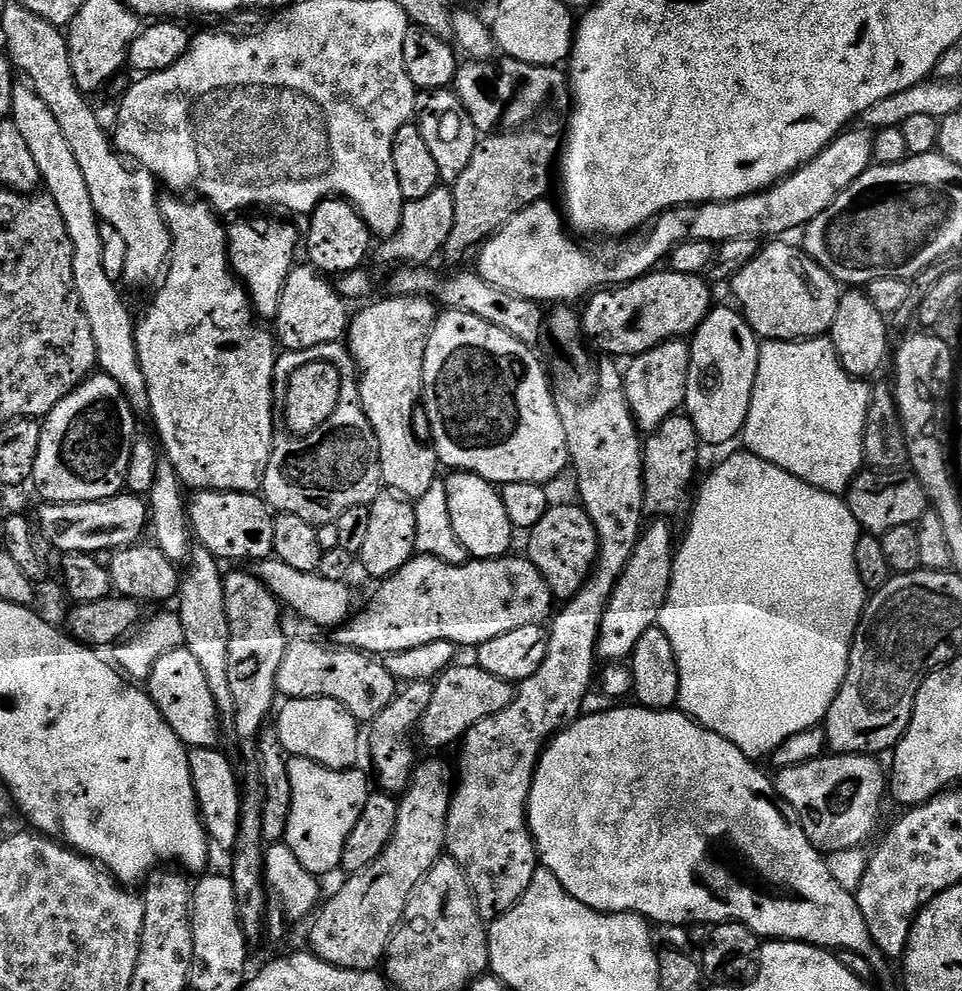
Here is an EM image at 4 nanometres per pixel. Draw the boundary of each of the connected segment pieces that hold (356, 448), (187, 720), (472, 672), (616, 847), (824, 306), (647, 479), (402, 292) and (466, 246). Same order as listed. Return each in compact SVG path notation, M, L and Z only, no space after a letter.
M343 343L323 344L310 350L281 351L274 370L274 394L283 398L290 392L286 386L288 370L312 360L330 360L338 364L338 392L340 404L332 420L322 420L312 430L314 436L306 440L288 440L274 434L270 462L266 466L262 495L277 513L294 514L306 522L321 526L335 524L340 515L351 507L370 506L381 495L380 451L378 438L360 405L360 381L352 353Z
M178 647L164 654L153 663L152 673L146 681L146 691L162 718L178 734L178 738L189 748L215 748L221 742L220 723L222 717L214 702L214 694L206 682L202 666L186 647Z
M475 663L462 664L447 668L435 681L430 706L424 711L418 725L419 739L422 744L424 739L428 748L459 745L462 737L474 726L478 726L482 718L490 718L510 706L514 695L513 685L507 684L502 678L494 678L494 674L486 674L486 670L482 670Z
M631 707L612 708L609 712L596 712L593 716L581 715L579 720L549 740L540 756L534 782L530 786L528 828L536 843L539 863L548 868L558 882L562 882L564 889L578 898L578 902L599 912L632 912L656 926L715 926L739 922L754 930L757 936L768 940L798 940L802 944L813 944L815 948L855 952L857 956L867 958L873 973L886 971L890 967L889 961L874 946L870 930L866 930L866 918L862 918L862 910L858 910L855 895L834 882L827 859L812 845L810 838L806 838L798 823L798 814L794 814L792 807L776 792L770 776L752 765L755 764L753 757L742 754L734 742L706 730L679 710L656 712L653 708Z
M768 242L759 254L730 281L730 289L736 295L739 311L761 341L766 340L815 340L831 333L834 318L838 318L838 306L842 295L842 285L835 280L814 258L810 258L803 247L784 242Z
M677 414L675 416L671 416L667 422L662 425L660 428L655 428L651 434L643 441L644 445L644 511L647 513L649 517L652 518L673 518L672 516L680 516L689 511L693 507L694 504L694 496L693 493L688 493L688 491L692 488L692 479L696 476L696 459L700 456L700 448L702 449L702 441L700 435L698 434L698 430L695 429L694 422L691 418L688 417L687 414Z
M400 266L393 272L396 273L393 274L387 290L391 295L429 297L441 309L474 314L474 318L482 318L482 322L490 322L490 326L498 326L498 330L506 330L506 334L514 334L518 342L529 346L536 346L540 335L542 337L545 335L546 312L537 301L506 294L506 290L498 290L498 286L490 286L490 282L486 282L486 278L482 278L474 270L456 272L448 277L439 276L432 266Z
M544 132L500 135L488 134L481 139L474 150L474 158L470 158L470 166L466 166L462 178L458 178L452 188L454 230L450 230L448 244L460 244L464 252L471 253L489 236L496 235L514 214L549 195L548 183L552 180L552 168L554 172L554 161L558 156L558 140L556 144L555 138Z

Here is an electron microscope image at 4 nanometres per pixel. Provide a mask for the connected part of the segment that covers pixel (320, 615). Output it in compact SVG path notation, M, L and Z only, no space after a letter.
M275 558L261 560L255 565L254 575L276 595L285 609L297 612L304 620L317 624L320 628L335 630L353 615L352 592L345 581L330 581L315 572L294 570L286 562Z

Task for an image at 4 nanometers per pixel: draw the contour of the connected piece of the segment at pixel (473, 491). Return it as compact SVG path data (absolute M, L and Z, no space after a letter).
M453 471L449 476L452 477L447 477L444 485L446 502L450 502L450 522L454 522L454 534L458 534L458 542L462 542L469 557L474 560L497 560L499 556L509 555L511 548L508 547L512 544L514 529L510 518L506 518L506 506L502 506L500 488L478 474Z

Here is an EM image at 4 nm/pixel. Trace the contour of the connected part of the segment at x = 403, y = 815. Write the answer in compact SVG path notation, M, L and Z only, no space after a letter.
M440 760L417 763L412 783L398 800L400 809L394 838L366 870L351 873L348 881L329 900L327 897L323 901L311 921L311 951L346 970L373 970L385 959L392 934L405 917L410 894L445 855L446 822L453 791L453 765L451 768Z

